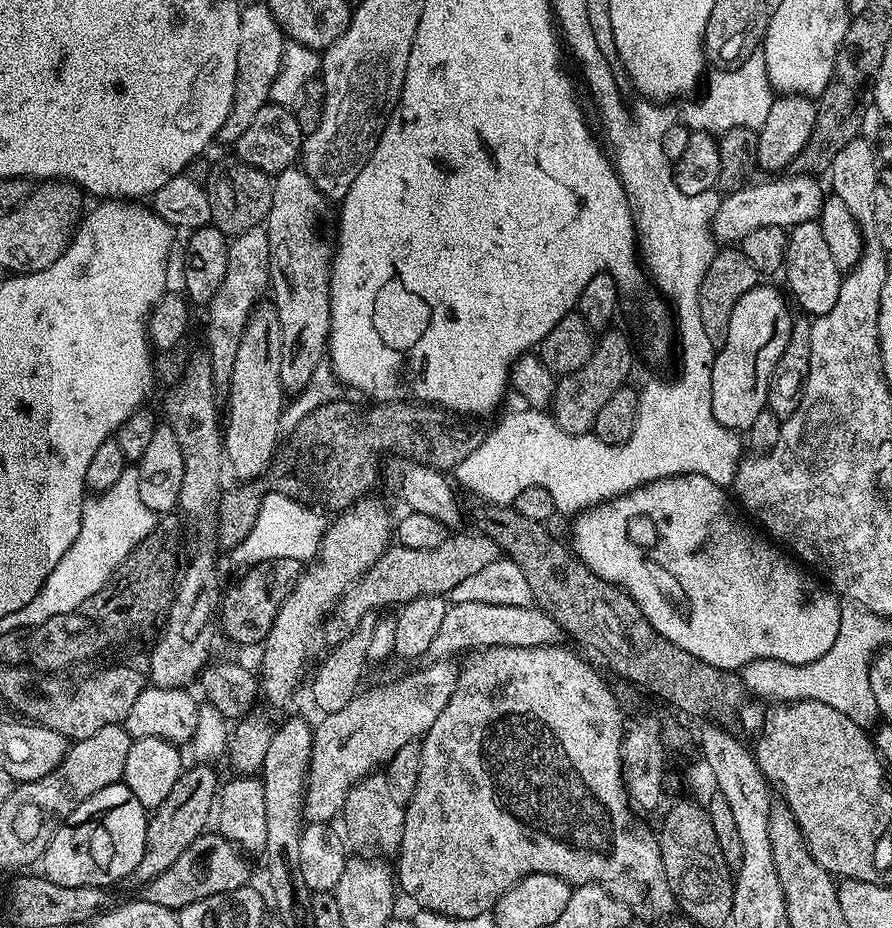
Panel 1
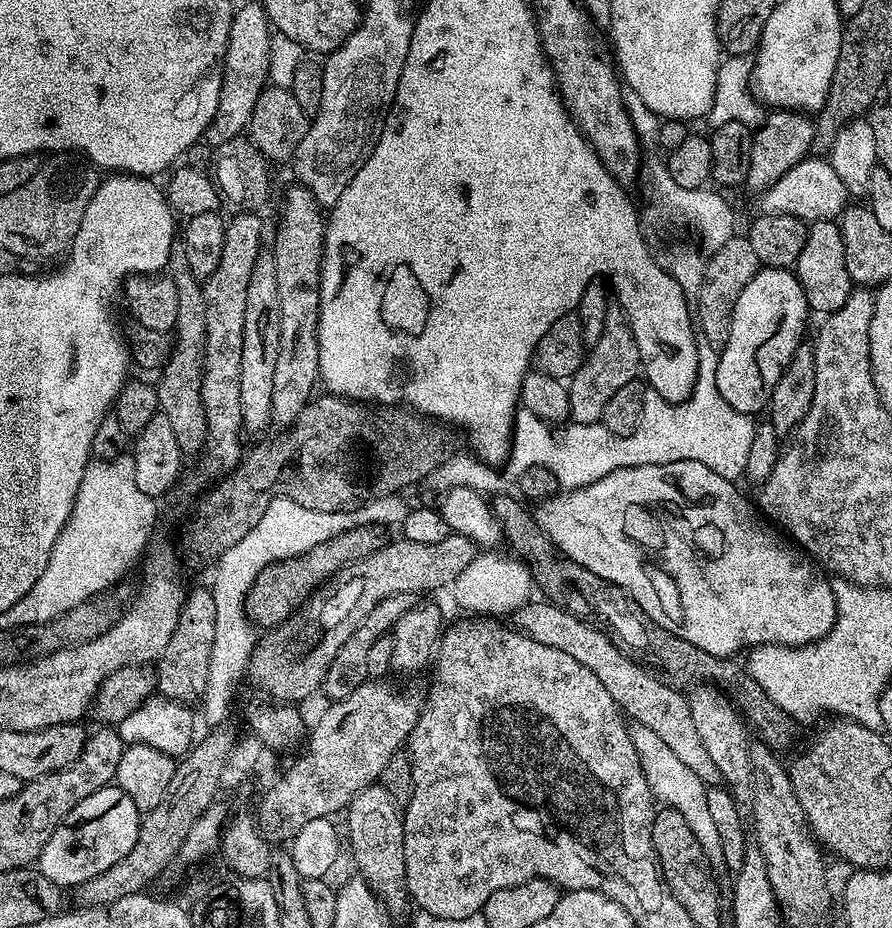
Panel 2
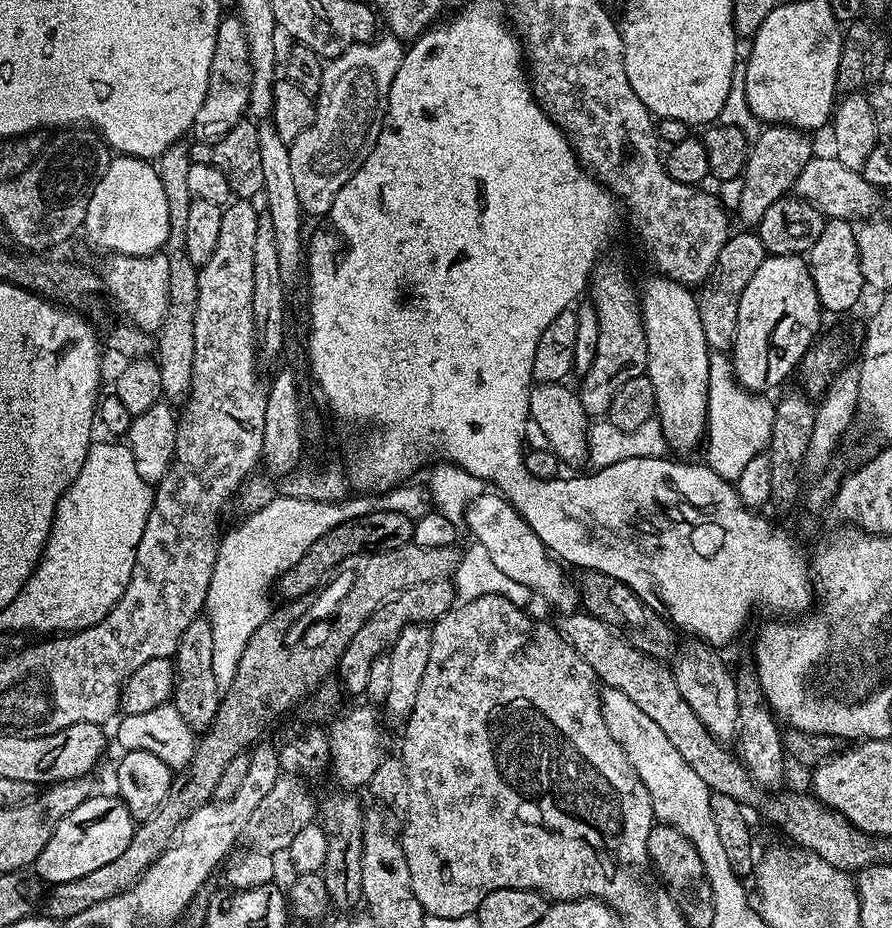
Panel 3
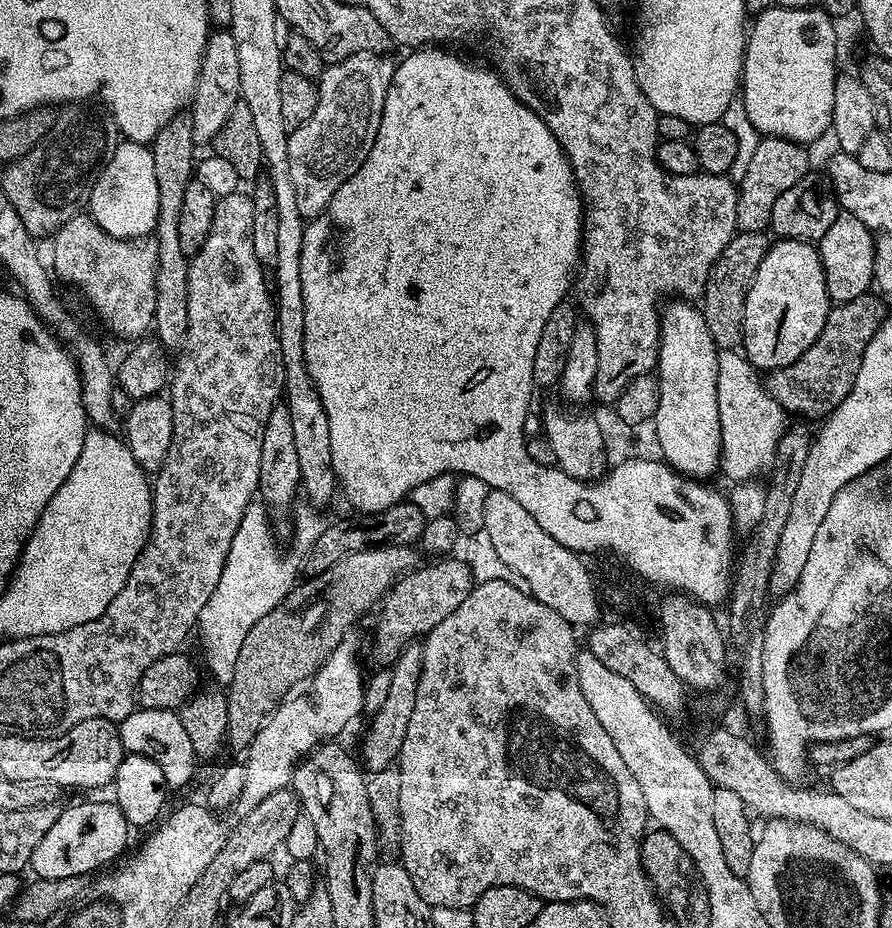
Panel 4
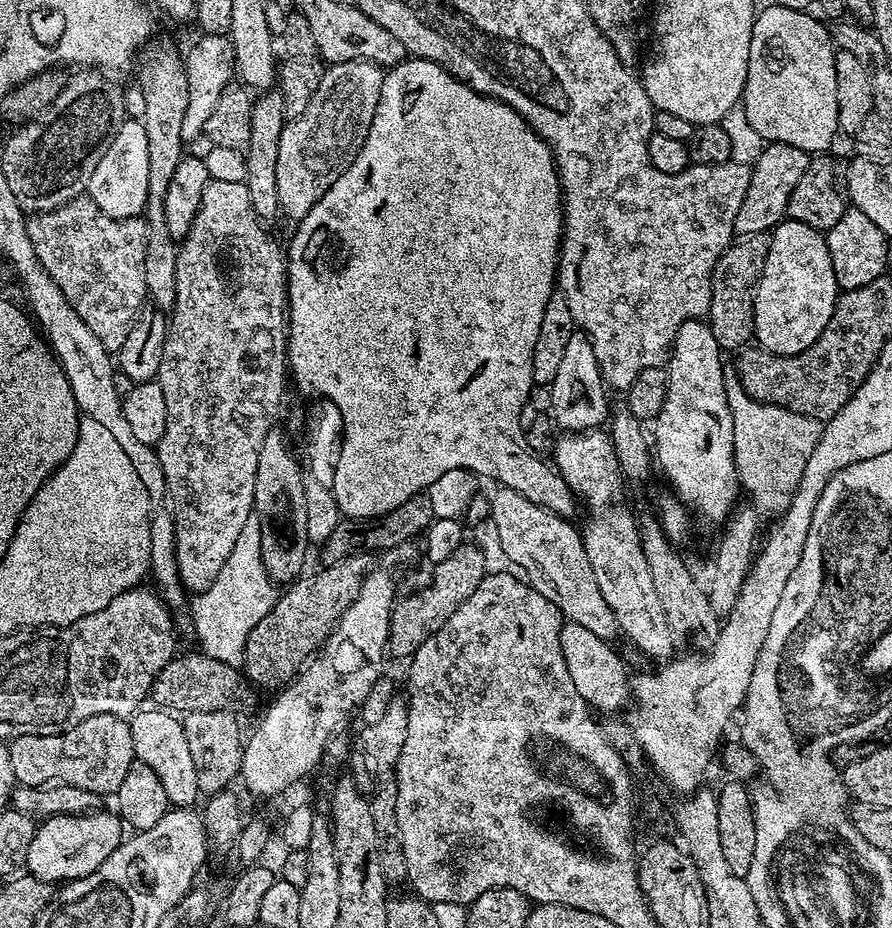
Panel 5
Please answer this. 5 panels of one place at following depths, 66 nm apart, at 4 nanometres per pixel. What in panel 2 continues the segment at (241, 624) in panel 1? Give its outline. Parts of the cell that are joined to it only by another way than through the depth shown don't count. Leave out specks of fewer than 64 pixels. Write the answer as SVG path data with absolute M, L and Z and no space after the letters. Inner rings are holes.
M366 524L354 526L326 542L318 542L314 550L306 550L306 554L298 554L294 558L286 558L266 566L258 574L254 586L248 591L248 615L261 629L271 630L283 625L284 620L323 580L331 581L340 569L348 567L356 560L366 558L390 543L389 529L383 524Z

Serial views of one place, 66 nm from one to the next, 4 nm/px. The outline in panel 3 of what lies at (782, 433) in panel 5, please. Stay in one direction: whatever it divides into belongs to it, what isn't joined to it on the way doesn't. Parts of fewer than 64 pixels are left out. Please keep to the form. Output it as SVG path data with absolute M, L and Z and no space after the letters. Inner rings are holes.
M710 351L710 382L708 383L708 427L706 429L706 448L708 444L708 457L706 463L713 468L724 480L735 482L738 474L742 474L746 462L750 458L761 455L767 449L772 437L774 426L775 403L764 394L753 394L746 388L740 387L736 373L732 371L732 361L723 352Z

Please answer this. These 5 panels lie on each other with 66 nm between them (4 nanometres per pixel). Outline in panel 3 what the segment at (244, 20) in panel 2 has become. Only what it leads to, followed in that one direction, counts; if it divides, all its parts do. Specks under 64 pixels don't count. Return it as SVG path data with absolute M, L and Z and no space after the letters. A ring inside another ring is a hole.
M225 15L218 28L218 42L214 44L214 62L210 62L210 86L206 92L206 102L198 110L194 125L197 140L215 142L221 140L238 122L245 119L252 85L252 59L248 49L248 39L239 15Z

